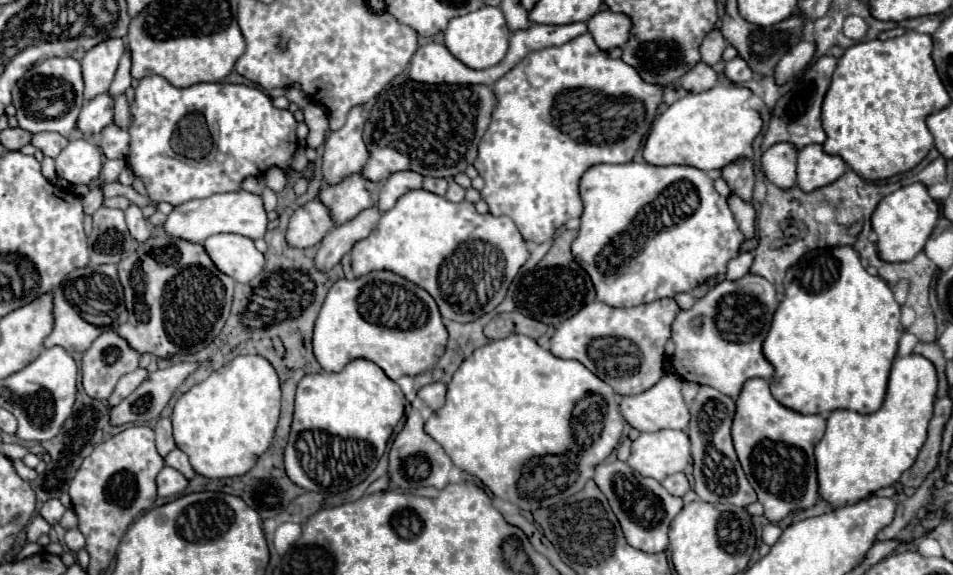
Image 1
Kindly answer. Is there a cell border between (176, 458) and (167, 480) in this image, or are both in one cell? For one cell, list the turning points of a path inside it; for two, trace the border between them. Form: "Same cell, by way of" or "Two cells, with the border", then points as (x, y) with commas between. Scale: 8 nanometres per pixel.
Two cells, with the border (165, 465), (169, 465), (170, 467), (177, 469), (180, 473), (184, 474), (184, 477), (186, 477), (186, 479), (189, 479), (190, 481)

